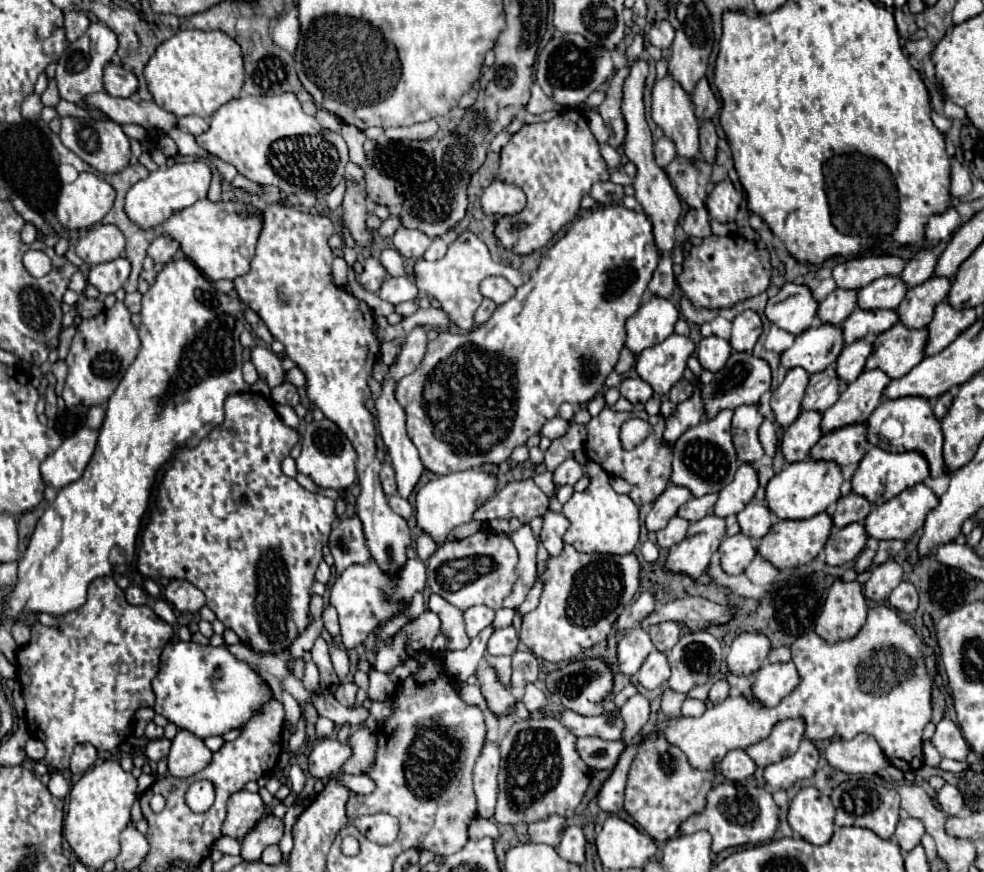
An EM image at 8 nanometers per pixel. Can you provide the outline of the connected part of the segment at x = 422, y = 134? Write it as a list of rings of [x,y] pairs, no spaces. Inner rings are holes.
[[[434,119],[430,121],[424,121],[424,123],[414,123],[410,127],[396,127],[396,129],[384,129],[384,135],[388,139],[416,139],[416,141],[422,141],[422,139],[430,139],[432,135],[436,135],[438,131],[438,125]]]

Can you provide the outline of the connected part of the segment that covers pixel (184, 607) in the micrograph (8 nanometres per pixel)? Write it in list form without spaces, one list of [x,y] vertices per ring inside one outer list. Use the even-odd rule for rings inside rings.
[[[172,579],[164,589],[164,597],[174,609],[182,613],[196,613],[204,605],[204,593],[184,579]]]

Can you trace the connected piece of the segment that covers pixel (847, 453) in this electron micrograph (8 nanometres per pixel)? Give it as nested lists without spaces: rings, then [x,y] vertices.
[[[852,423],[824,433],[810,451],[812,459],[830,459],[840,467],[848,463],[860,463],[868,445],[866,429],[866,423]]]

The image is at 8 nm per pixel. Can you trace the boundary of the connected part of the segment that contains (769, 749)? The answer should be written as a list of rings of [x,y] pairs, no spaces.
[[[786,719],[780,721],[764,741],[748,747],[746,753],[756,761],[758,767],[766,767],[794,753],[794,749],[798,749],[802,741],[802,735],[804,735],[804,723],[796,719]]]

